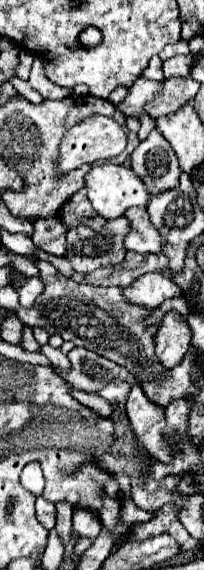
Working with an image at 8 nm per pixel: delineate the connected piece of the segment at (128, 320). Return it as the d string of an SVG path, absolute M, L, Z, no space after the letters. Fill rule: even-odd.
M37 261L37 267L41 271L39 279L45 283L45 293L39 297L35 307L17 311L17 317L23 325L41 327L49 335L59 333L65 341L75 343L75 347L85 347L121 367L127 367L137 381L155 381L161 375L167 375L167 369L155 361L155 333L139 325L139 317L143 317L143 313L151 313L149 309L135 309L135 305L127 305L119 287L93 287L75 283L73 279L63 277L47 261Z

